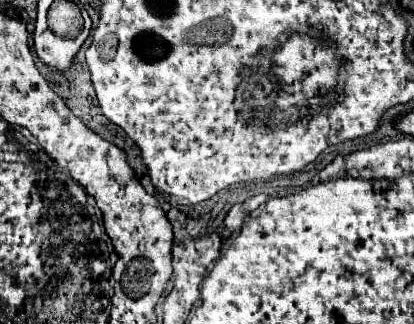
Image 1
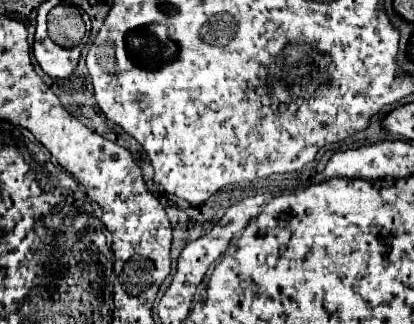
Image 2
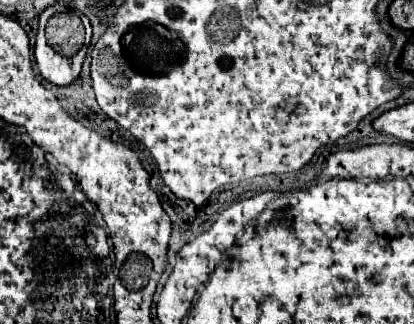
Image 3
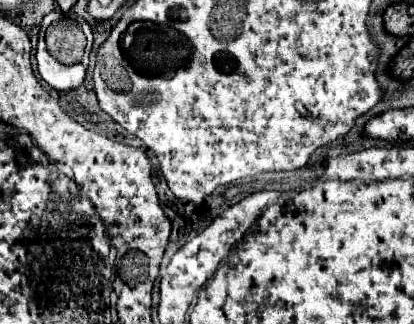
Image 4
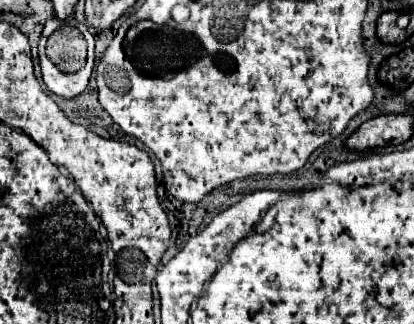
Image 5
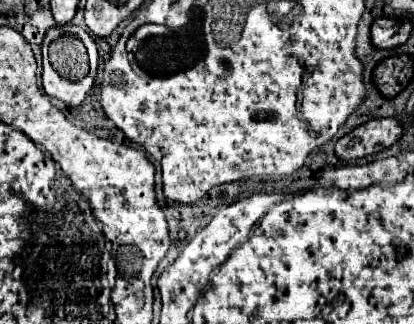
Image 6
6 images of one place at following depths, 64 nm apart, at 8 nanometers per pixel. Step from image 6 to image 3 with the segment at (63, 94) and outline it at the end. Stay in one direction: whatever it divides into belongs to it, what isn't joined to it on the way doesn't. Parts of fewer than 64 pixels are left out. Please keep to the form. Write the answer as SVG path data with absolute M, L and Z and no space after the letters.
M40 14L40 24L38 24L38 38L36 38L36 48L34 48L34 56L36 56L36 64L40 68L40 74L54 86L68 86L72 84L82 70L82 62L86 56L86 48L82 48L76 56L72 58L64 58L60 54L56 54L44 38L44 16Z

